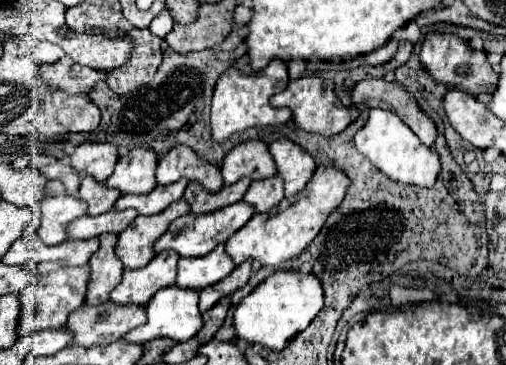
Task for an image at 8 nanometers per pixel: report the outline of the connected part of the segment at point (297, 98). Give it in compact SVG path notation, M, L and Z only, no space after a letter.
M301 77L295 81L289 81L287 89L271 97L273 107L287 107L293 111L293 123L307 131L307 133L317 133L323 137L333 137L341 133L349 123L353 123L359 117L359 111L355 107L343 107L343 103L337 99L333 91L333 81L331 79L321 79L321 77Z

